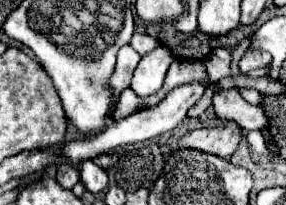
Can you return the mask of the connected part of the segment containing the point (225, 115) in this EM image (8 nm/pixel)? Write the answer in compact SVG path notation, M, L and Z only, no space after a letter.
M237 87L233 89L223 89L213 95L213 109L215 115L223 121L237 121L243 129L247 131L261 131L269 127L269 117L261 107L249 105Z

